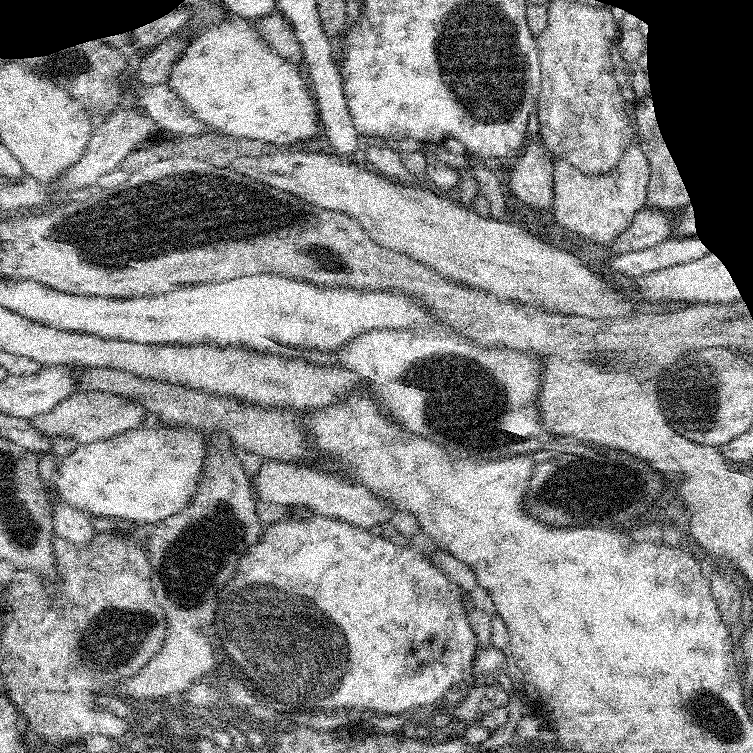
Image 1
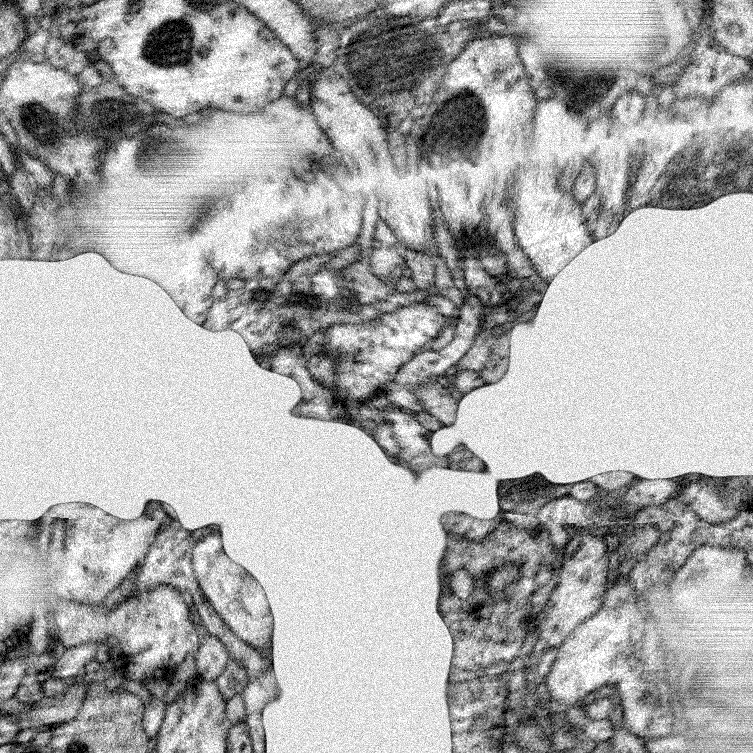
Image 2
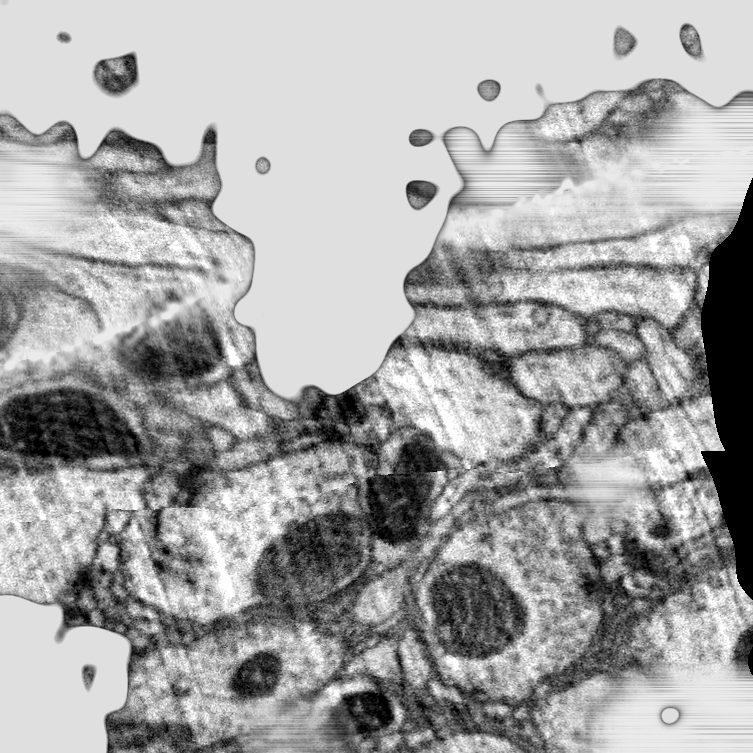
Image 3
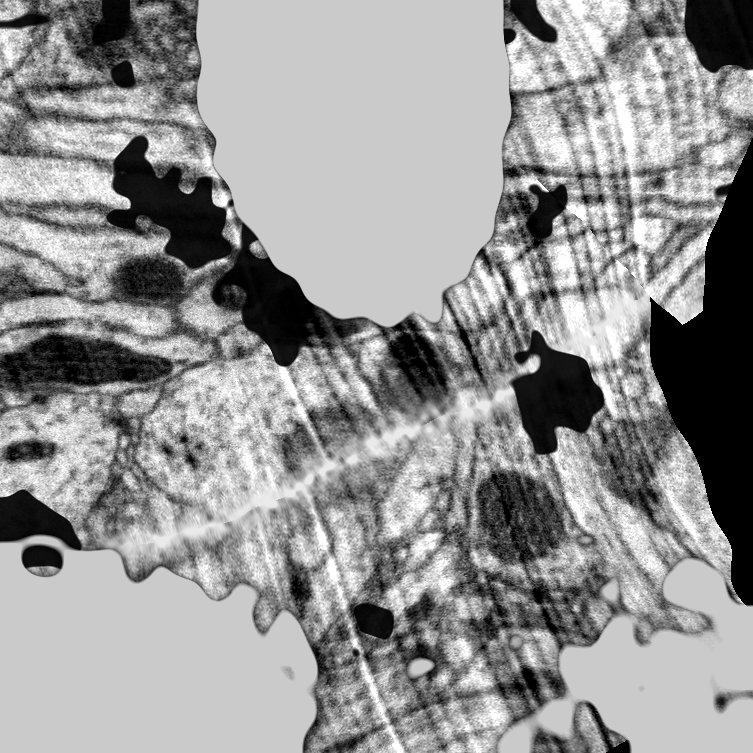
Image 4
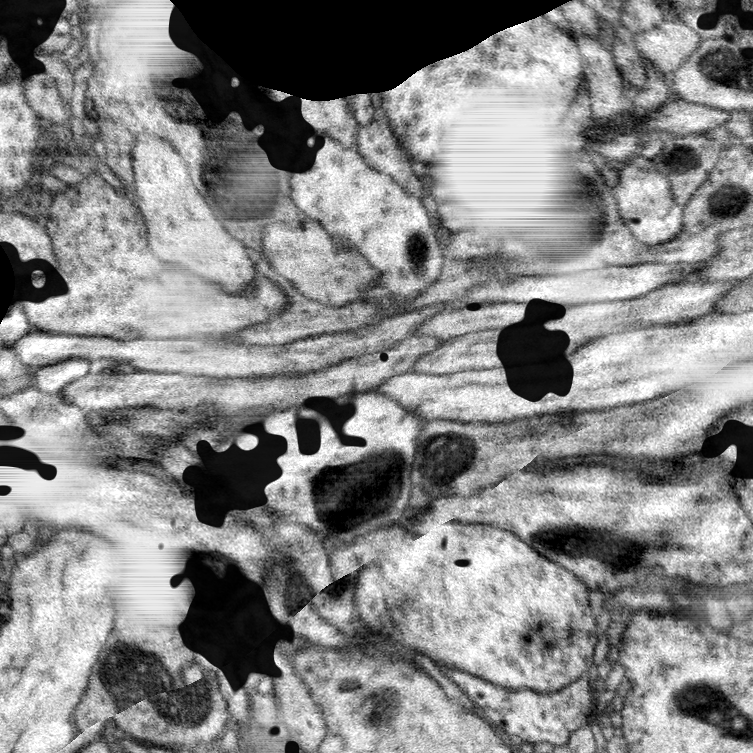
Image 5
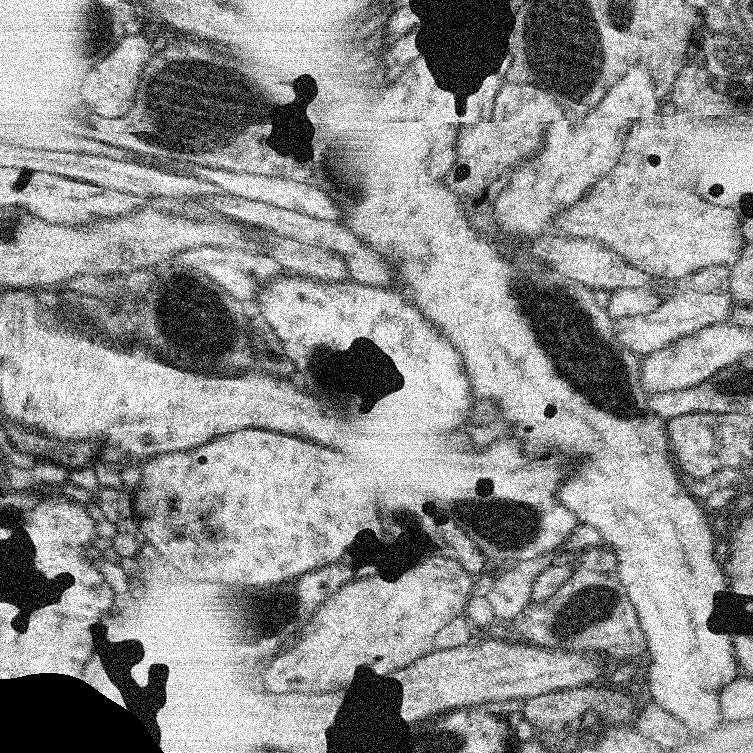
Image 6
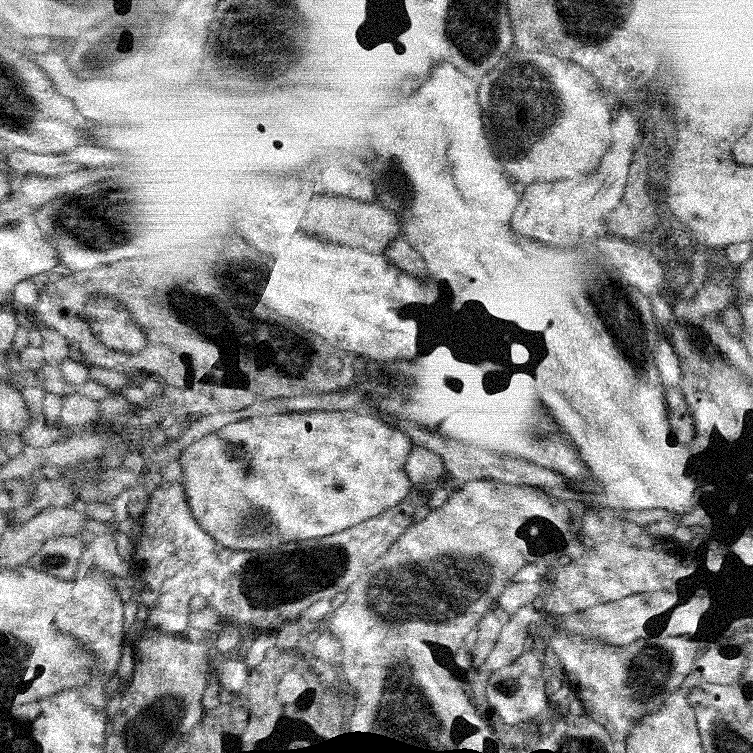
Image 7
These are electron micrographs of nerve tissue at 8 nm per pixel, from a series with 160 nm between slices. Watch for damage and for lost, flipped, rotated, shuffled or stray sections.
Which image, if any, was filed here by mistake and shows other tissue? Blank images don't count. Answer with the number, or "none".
2

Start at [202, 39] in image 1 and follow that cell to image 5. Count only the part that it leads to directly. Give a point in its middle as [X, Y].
[362, 210]

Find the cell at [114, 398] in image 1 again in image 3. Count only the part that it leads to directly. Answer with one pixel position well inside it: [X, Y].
[588, 376]

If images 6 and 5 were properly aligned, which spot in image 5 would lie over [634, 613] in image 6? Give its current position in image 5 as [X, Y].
[84, 672]

